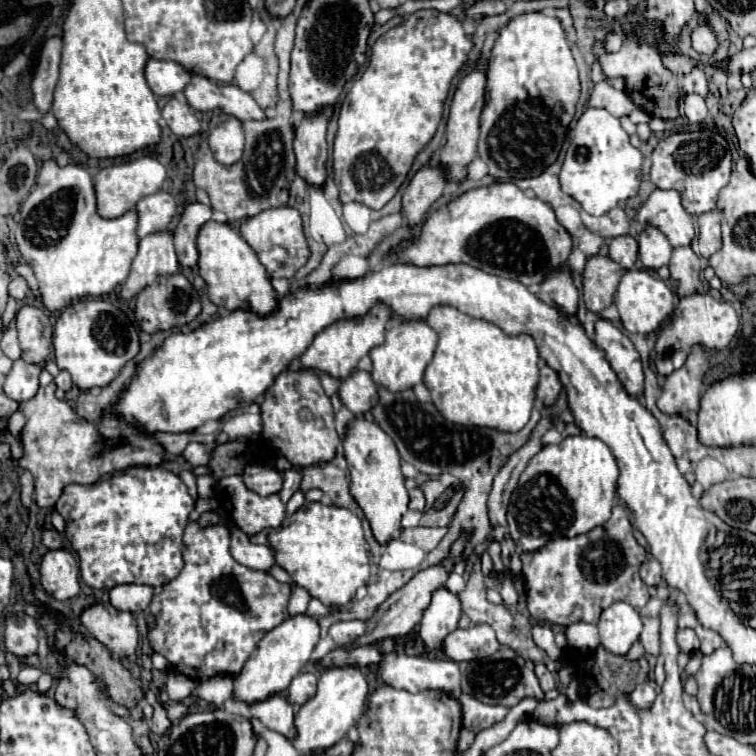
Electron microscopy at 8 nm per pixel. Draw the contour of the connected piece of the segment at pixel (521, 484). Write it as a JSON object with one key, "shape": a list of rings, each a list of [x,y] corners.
{"shape":[[[576,435],[558,445],[544,445],[526,465],[508,505],[510,537],[522,551],[536,551],[558,537],[588,533],[610,519],[616,501],[618,465],[600,439]]]}

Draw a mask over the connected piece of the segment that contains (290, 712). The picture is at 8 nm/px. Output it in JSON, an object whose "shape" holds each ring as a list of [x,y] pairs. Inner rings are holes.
{"shape":[[[274,695],[264,703],[250,705],[254,717],[258,717],[268,729],[282,733],[284,737],[292,739],[296,735],[294,729],[294,707],[288,703],[284,695]]]}

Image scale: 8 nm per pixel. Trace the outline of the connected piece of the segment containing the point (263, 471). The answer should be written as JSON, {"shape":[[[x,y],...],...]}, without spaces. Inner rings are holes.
{"shape":[[[248,465],[244,469],[244,485],[262,495],[262,497],[268,497],[268,495],[274,495],[274,493],[280,493],[282,489],[282,477],[278,471],[274,469],[268,469],[268,467],[262,467],[262,465]]]}

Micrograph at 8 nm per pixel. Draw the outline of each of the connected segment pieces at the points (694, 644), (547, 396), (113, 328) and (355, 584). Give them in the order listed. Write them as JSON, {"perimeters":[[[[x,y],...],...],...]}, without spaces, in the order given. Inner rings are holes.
{"perimeters":[[[[678,629],[678,635],[676,635],[676,643],[680,647],[682,653],[698,653],[700,651],[700,639],[696,637],[696,633],[692,629]]],[[[544,365],[540,369],[540,381],[538,381],[538,387],[536,387],[536,397],[542,399],[546,407],[552,407],[558,401],[560,391],[562,391],[562,385],[560,385],[558,375],[550,367]]],[[[80,299],[68,305],[54,325],[52,342],[58,367],[66,369],[80,389],[108,385],[124,363],[140,351],[138,327],[132,325],[122,309],[104,299]]],[[[306,503],[294,515],[288,515],[284,523],[276,529],[264,529],[252,537],[254,543],[268,545],[274,551],[274,557],[280,557],[280,567],[288,571],[292,581],[298,587],[304,587],[312,597],[320,599],[324,605],[344,607],[352,601],[358,587],[368,583],[370,577],[370,555],[366,551],[366,539],[360,519],[342,507],[324,505],[324,503]]]]}

